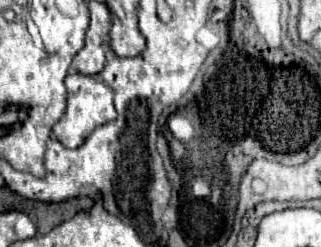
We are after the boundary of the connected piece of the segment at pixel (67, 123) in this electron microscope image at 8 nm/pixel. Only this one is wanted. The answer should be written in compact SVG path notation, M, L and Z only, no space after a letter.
M68 74L66 76L66 88L68 88L68 104L64 116L54 124L52 134L54 138L64 144L66 148L78 148L84 144L86 136L90 132L110 120L116 118L116 108L114 108L114 90L104 84L98 76L86 76L86 74Z

